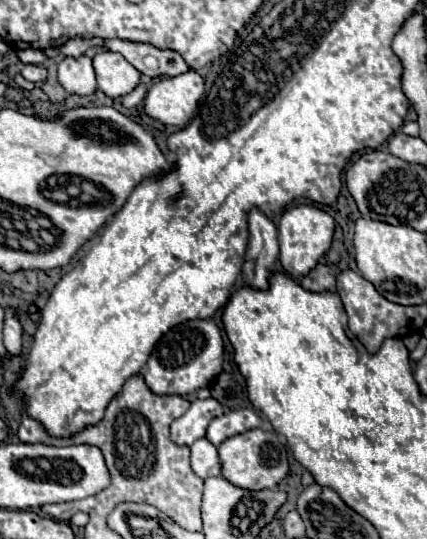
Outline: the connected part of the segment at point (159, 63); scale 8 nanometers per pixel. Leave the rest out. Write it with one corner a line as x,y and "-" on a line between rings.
107,40
105,48
119,52
129,64
133,64
141,74
157,76
179,76
189,70
185,60
173,50
161,50
151,44
137,44
127,40

